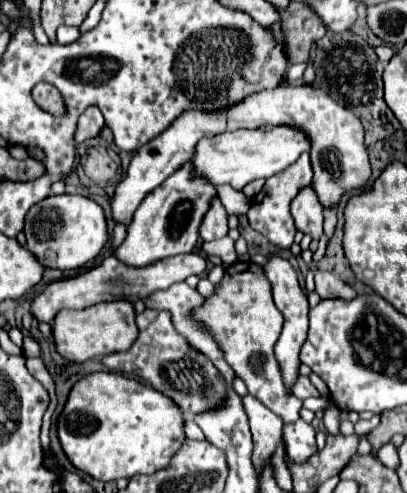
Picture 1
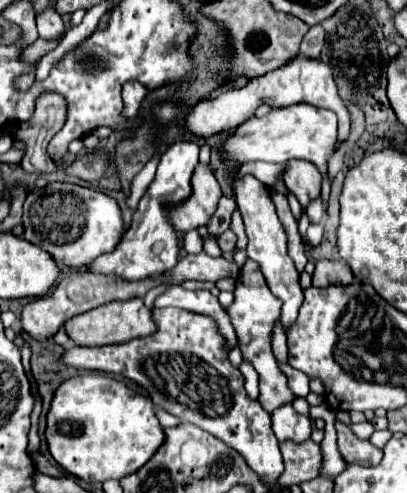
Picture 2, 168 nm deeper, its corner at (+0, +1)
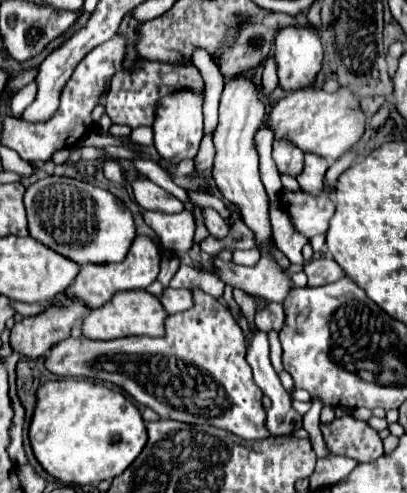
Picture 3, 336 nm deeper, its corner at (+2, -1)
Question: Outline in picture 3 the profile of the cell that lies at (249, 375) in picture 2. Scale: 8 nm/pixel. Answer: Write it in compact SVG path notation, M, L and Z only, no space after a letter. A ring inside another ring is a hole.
M238 288L233 289L233 297L240 306L244 316L246 316L248 324L250 324L248 328L256 328L256 324L254 323L254 317L256 313L256 297Z

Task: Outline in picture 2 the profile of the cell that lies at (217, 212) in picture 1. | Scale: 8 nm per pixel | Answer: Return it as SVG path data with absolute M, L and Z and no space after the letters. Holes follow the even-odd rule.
M198 164L192 178L190 198L186 202L180 202L178 206L168 206L170 224L178 232L194 230L200 224L206 226L220 198L222 198L222 192L212 174L212 168Z

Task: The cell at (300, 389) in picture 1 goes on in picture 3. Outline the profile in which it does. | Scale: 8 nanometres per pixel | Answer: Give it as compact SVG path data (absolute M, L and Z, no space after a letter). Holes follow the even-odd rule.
M270 332L268 340L270 340L270 360L272 360L272 366L274 366L276 372L282 372L284 366L282 366L282 348L280 348L280 342L278 342L278 334Z

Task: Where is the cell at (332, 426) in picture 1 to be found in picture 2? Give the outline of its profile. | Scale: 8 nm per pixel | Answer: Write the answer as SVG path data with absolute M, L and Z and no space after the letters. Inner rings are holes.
M336 420L336 432L338 432L338 448L348 464L362 464L362 466L376 466L382 460L382 450L376 448L370 440L360 440L350 426Z

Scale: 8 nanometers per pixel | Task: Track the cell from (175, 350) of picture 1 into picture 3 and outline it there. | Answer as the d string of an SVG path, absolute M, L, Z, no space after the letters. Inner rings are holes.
M202 290L194 292L194 308L168 316L164 320L166 334L160 338L150 336L128 336L118 340L88 340L80 338L66 338L58 342L50 356L46 358L46 368L62 378L92 378L92 380L106 380L122 390L126 390L138 404L152 408L160 418L178 420L186 424L210 424L214 428L226 430L242 440L264 440L270 436L266 428L266 410L262 408L262 392L256 388L252 380L252 370L246 362L246 346L244 346L244 332L230 316L230 310L218 302L214 296L208 296Z

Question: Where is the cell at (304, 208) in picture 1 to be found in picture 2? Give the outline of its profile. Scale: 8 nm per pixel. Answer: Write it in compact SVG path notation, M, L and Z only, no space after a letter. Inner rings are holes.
M286 162L284 166L284 184L290 192L296 194L302 206L320 196L320 172L312 162Z

